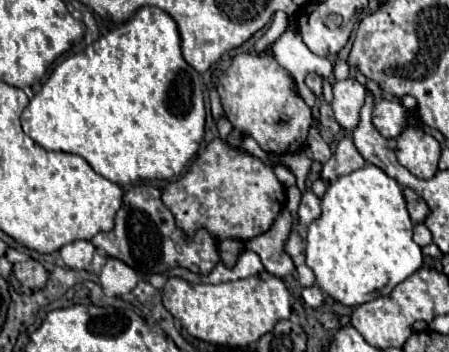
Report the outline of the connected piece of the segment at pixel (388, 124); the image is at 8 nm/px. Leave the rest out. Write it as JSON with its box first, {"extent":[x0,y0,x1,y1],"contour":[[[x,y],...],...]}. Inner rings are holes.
{"extent":[372,99,406,139],"contour":[[[382,99],[374,105],[372,123],[386,139],[396,139],[406,129],[406,109],[400,101]]]}

